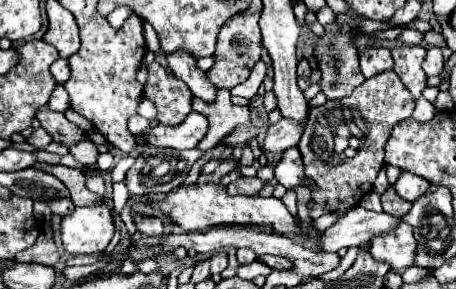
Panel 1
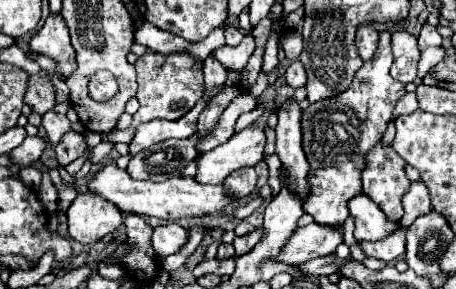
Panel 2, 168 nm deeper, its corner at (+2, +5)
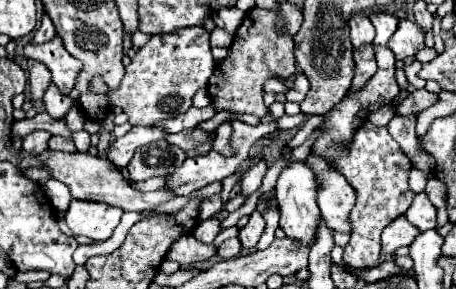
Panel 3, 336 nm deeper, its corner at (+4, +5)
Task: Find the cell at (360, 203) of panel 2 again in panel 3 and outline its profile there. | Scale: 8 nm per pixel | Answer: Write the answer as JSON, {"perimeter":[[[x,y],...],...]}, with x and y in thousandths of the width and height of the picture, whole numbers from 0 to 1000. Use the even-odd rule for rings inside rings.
{"perimeter":[[[675,540],[671,567],[689,588],[697,623],[697,713],[702,734],[737,803],[768,810],[768,734],[781,699],[781,664],[741,588],[719,588],[711,554]]]}

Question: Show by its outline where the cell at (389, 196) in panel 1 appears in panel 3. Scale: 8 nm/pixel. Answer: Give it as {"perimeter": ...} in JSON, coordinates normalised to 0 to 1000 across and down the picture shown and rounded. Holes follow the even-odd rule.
{"perimeter":[[[798,422],[768,498],[768,540],[746,547],[737,574],[785,671],[781,713],[768,740],[772,810],[768,810],[768,844],[754,858],[754,907],[776,927],[811,927],[833,900],[838,789],[860,761],[868,761],[873,747],[882,747],[904,706],[908,664],[895,644],[895,602],[904,561],[882,526],[873,491],[855,471],[846,436]]]}

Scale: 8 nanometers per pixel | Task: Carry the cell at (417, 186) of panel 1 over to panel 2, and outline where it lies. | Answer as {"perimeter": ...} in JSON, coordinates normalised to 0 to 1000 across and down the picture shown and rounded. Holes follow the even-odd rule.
{"perimeter":[[[908,630],[895,657],[895,678],[882,685],[882,713],[886,713],[886,747],[877,761],[877,775],[899,782],[917,747],[930,747],[947,727],[943,713],[943,671],[934,657],[934,644],[925,630]]]}

